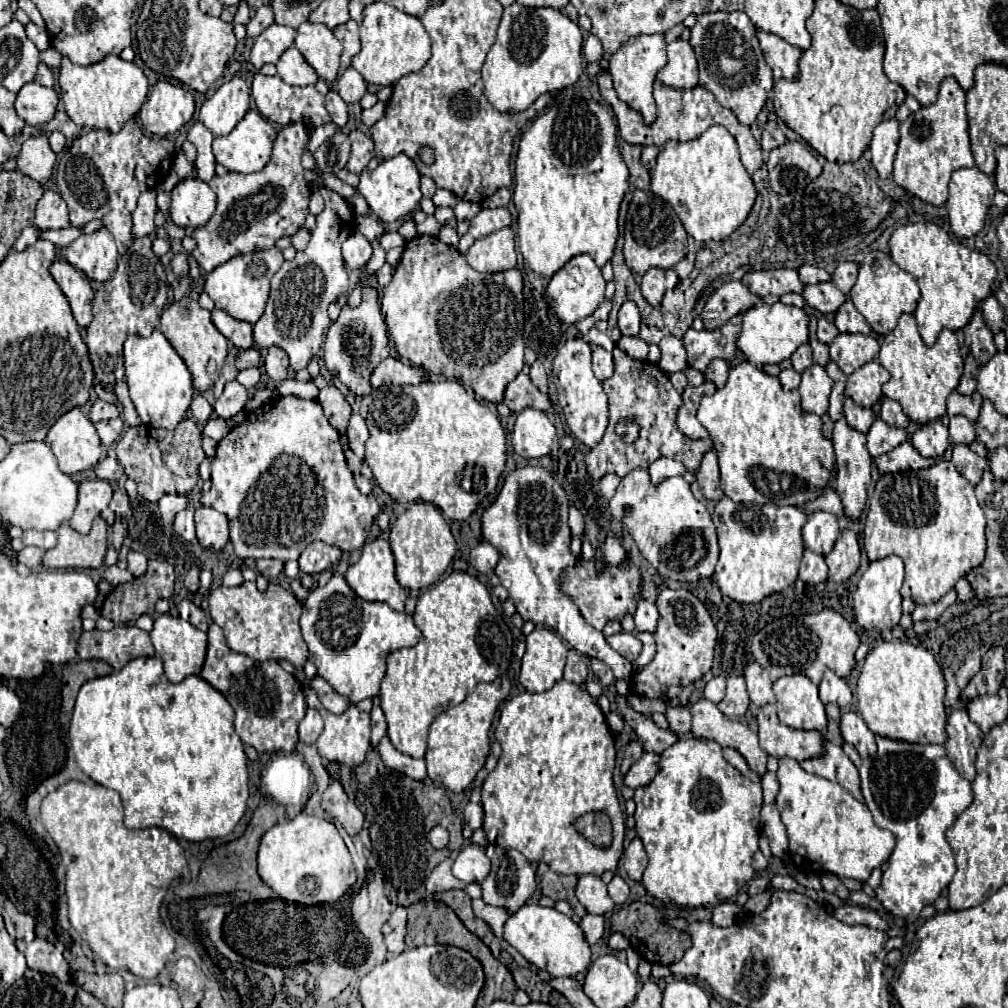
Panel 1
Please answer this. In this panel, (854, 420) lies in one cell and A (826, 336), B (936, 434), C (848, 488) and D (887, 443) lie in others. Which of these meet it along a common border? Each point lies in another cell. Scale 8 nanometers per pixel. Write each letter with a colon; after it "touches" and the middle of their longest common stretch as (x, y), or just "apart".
A: apart
B: apart
C: touches (852, 427)
D: touches (871, 425)

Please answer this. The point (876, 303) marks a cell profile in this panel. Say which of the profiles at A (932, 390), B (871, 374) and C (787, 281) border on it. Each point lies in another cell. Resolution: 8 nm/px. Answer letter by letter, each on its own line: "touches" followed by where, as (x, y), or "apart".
A: touches (896, 322)
B: apart
C: apart

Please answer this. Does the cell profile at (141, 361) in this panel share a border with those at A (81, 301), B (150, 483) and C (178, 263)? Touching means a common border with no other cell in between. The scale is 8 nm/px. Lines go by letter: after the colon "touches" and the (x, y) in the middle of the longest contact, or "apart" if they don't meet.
A: apart
B: touches (165, 428)
C: apart

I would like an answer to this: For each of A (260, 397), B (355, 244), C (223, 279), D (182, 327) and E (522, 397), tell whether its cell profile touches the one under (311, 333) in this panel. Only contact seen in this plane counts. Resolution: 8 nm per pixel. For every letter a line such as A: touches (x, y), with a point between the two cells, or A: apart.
A: apart
B: touches (341, 252)
C: touches (268, 293)
D: apart
E: apart

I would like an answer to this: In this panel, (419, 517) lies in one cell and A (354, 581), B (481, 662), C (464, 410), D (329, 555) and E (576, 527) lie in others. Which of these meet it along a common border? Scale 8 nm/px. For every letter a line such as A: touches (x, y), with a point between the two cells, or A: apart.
A: touches (394, 569)
B: touches (431, 584)
C: touches (433, 505)
D: apart
E: apart

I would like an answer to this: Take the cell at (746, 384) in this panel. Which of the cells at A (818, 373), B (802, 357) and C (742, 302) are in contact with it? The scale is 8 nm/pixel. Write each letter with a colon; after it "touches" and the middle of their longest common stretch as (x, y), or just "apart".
A: touches (803, 408)
B: apart
C: apart

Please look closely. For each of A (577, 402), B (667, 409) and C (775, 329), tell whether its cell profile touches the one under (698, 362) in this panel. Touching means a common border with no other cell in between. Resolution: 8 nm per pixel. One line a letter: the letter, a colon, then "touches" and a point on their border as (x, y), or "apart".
A: apart
B: apart
C: touches (737, 336)

